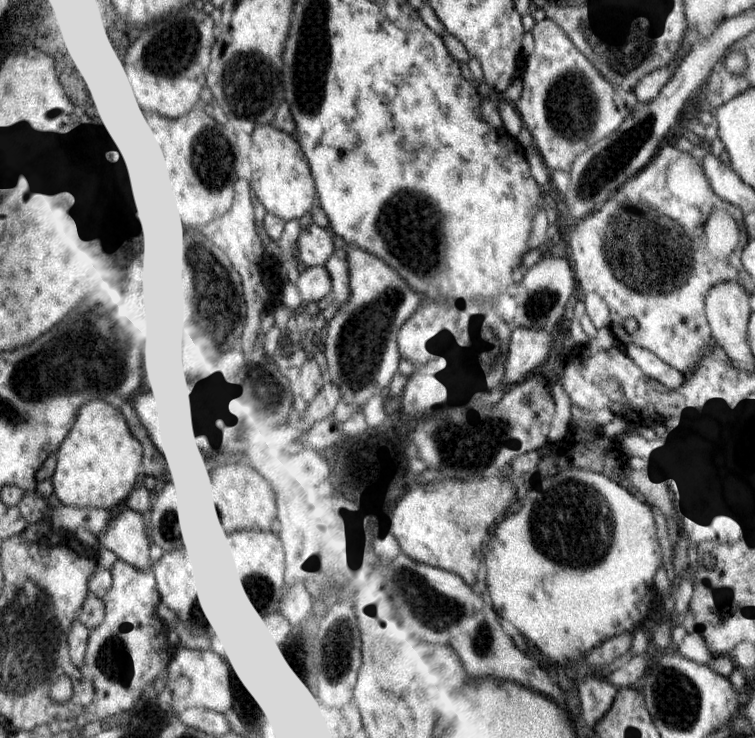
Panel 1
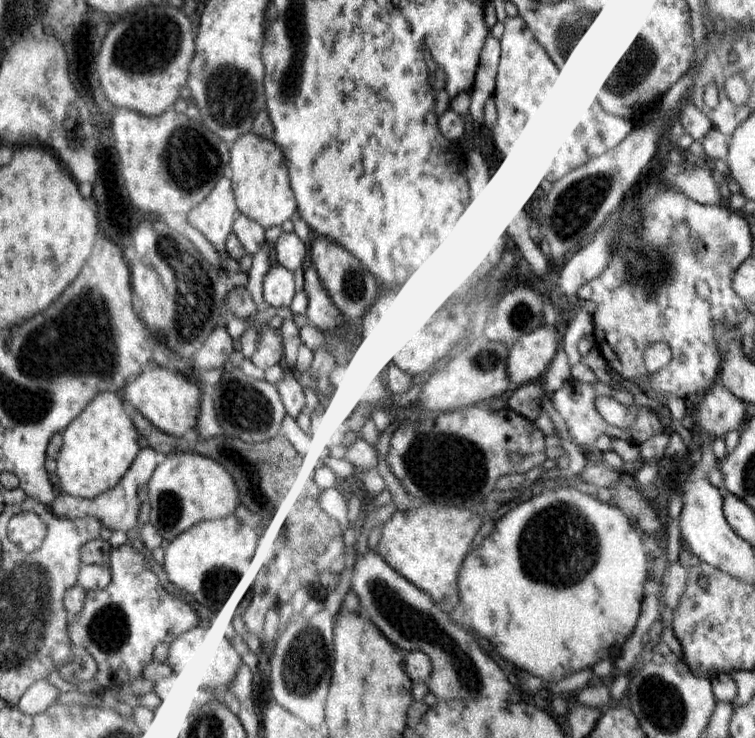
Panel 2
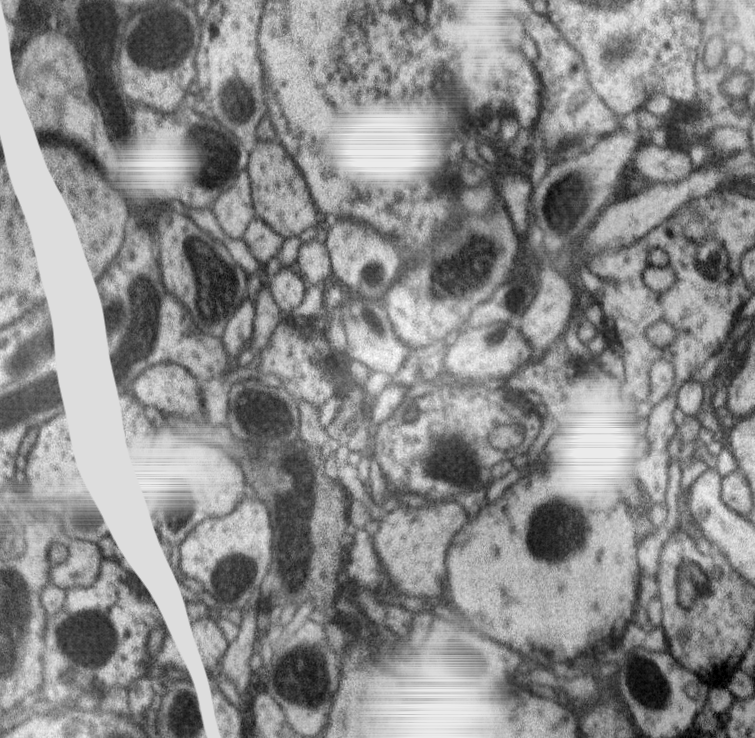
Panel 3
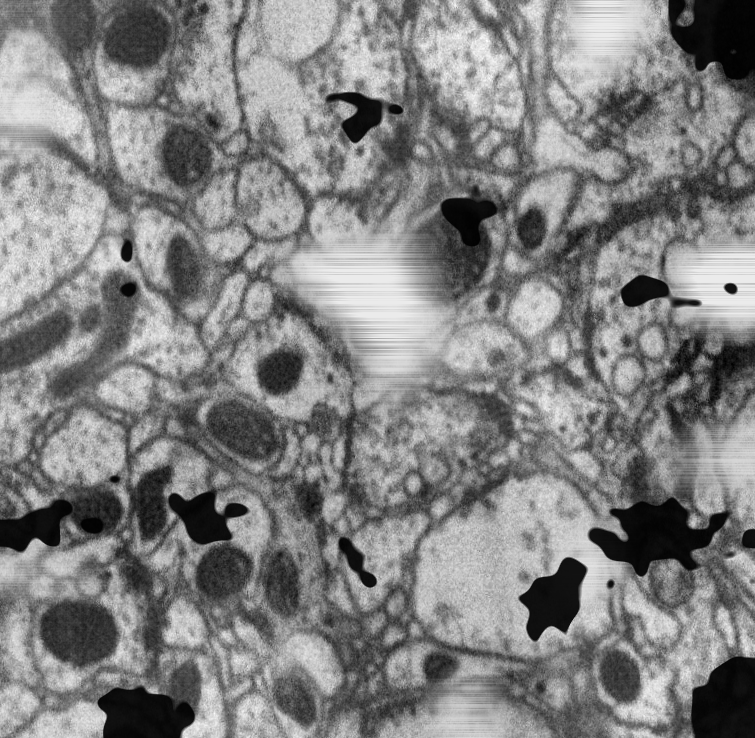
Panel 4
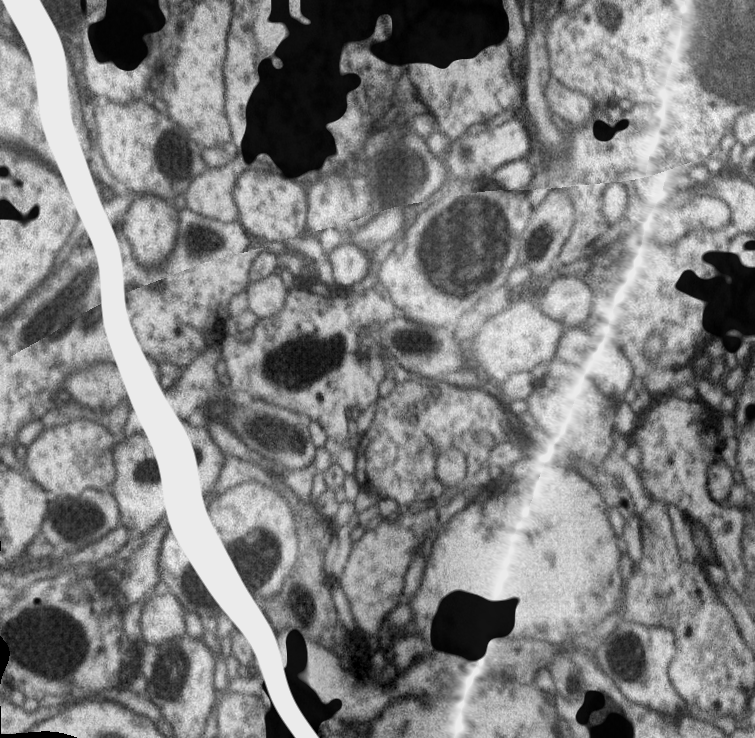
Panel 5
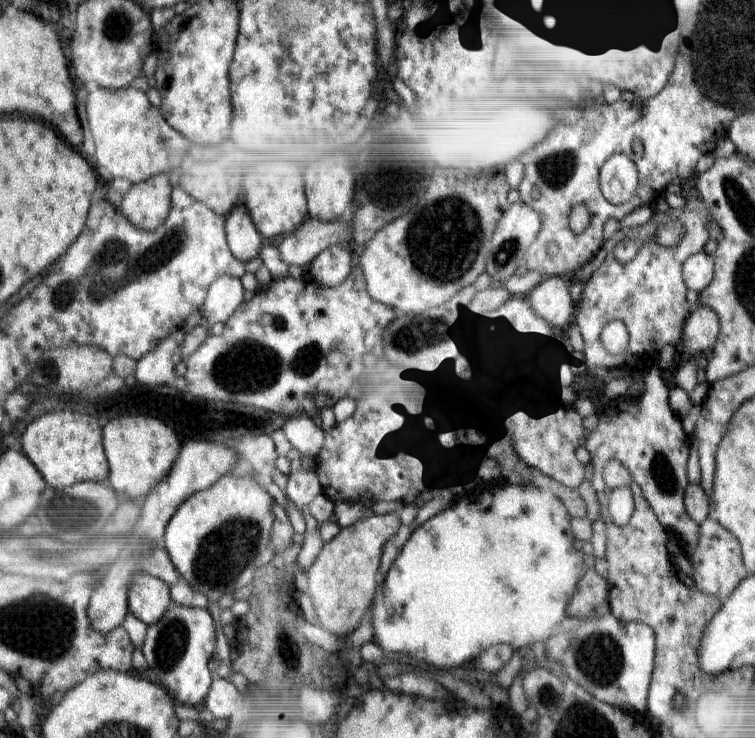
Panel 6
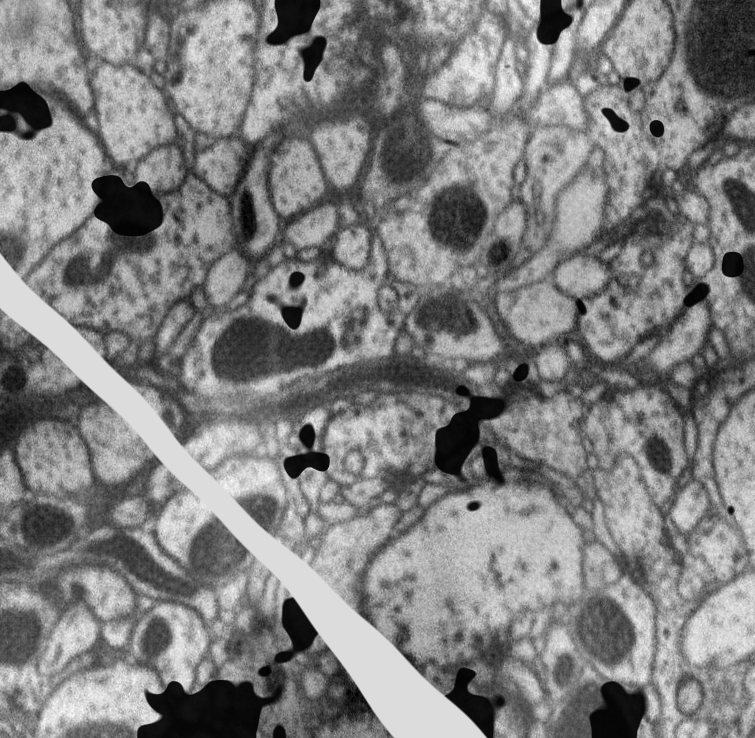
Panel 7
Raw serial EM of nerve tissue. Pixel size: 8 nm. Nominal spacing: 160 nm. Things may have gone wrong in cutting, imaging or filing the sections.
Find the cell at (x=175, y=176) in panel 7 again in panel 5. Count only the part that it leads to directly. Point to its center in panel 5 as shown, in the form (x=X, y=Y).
(x=151, y=225)

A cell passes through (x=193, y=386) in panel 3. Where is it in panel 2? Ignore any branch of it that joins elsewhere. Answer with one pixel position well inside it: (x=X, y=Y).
(x=171, y=403)

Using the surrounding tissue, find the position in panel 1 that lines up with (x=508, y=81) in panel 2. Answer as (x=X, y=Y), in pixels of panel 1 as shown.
(x=539, y=81)

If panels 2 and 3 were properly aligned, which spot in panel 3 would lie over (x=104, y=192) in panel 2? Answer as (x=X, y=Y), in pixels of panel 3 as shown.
(x=136, y=196)

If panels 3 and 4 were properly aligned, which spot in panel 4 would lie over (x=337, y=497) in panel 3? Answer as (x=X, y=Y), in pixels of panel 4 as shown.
(x=322, y=502)

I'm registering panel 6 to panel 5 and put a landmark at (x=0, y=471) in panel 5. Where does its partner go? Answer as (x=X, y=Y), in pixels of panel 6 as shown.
(x=3, y=463)

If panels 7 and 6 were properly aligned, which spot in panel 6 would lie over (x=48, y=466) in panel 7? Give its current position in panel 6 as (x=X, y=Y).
(x=57, y=458)

